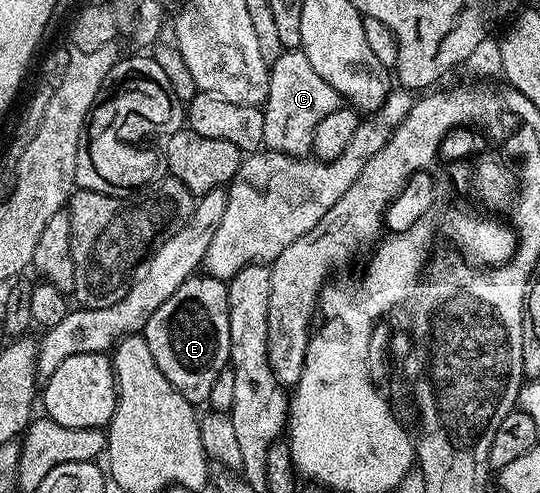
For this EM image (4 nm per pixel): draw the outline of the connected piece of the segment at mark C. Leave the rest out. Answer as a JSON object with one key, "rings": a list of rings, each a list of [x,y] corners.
{"rings":[[[290,50],[278,56],[278,60],[271,63],[268,71],[268,92],[267,97],[262,102],[264,112],[264,140],[263,145],[269,151],[278,154],[290,154],[294,158],[303,159],[312,149],[312,137],[314,128],[325,116],[330,116],[330,112],[340,109],[342,99],[340,94],[310,68],[310,60],[300,50]]]}

